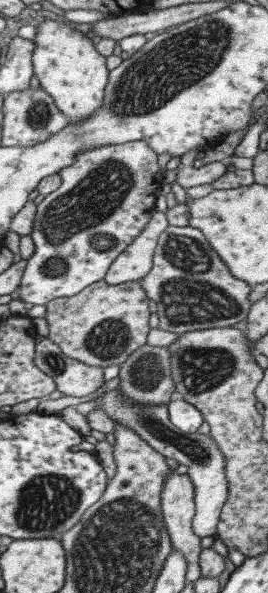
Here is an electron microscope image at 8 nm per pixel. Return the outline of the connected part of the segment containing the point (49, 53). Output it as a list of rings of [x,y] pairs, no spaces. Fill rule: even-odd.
[[[48,18],[39,22],[36,27],[37,31],[32,39],[35,44],[31,55],[32,75],[54,101],[55,107],[66,115],[67,124],[78,124],[102,104],[102,91],[108,76],[106,58],[95,51],[94,45],[85,34],[68,24]]]

